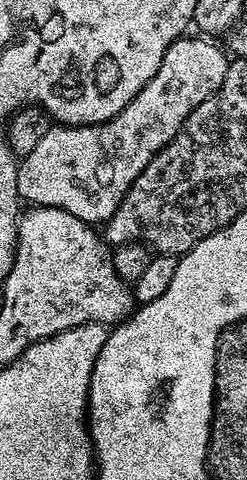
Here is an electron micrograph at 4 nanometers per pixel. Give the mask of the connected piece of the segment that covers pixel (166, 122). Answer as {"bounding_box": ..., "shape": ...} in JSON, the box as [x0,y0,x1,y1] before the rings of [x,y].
{"bounding_box":[18,36,229,227],"shape":[[[192,36],[180,37],[164,52],[162,67],[158,67],[154,79],[118,115],[100,125],[53,124],[34,151],[18,164],[21,202],[70,211],[70,215],[93,227],[109,221],[146,163],[171,143],[194,107],[214,95],[226,79],[229,54],[221,46],[220,50],[215,40]]]}

